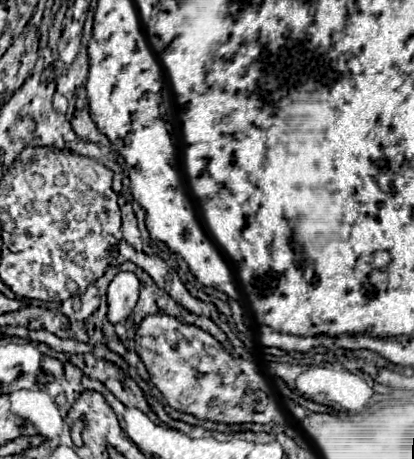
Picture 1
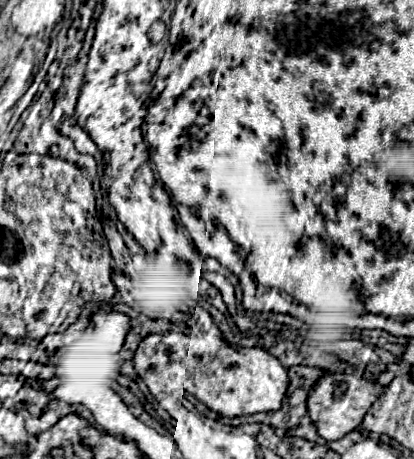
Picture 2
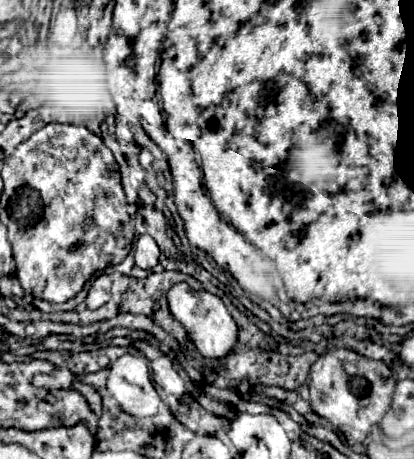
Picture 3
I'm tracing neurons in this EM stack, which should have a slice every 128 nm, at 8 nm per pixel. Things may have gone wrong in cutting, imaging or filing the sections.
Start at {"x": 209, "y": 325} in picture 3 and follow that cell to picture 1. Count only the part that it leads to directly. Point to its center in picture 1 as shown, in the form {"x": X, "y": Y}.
{"x": 189, "y": 366}

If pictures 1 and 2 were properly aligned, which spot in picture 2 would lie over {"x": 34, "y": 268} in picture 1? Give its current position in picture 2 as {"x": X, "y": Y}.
{"x": 16, "y": 301}

